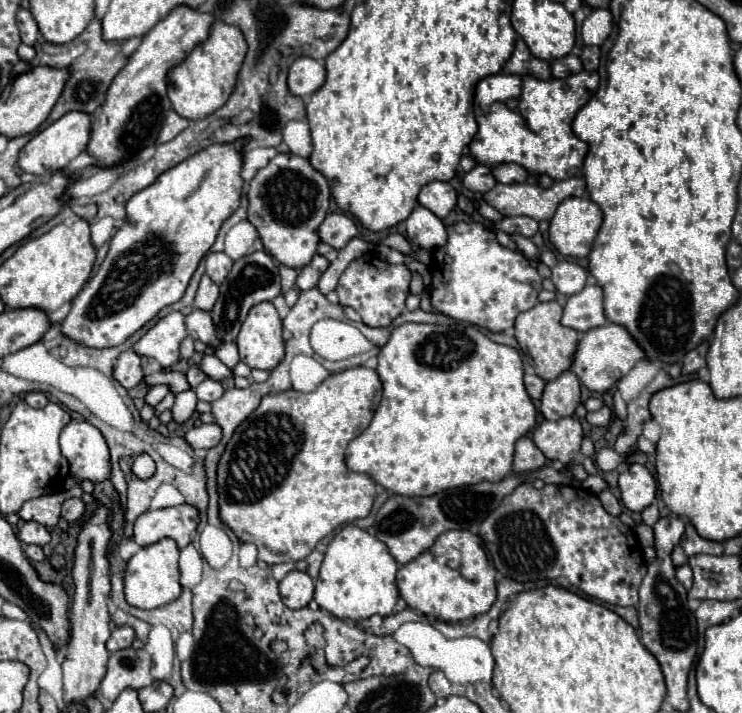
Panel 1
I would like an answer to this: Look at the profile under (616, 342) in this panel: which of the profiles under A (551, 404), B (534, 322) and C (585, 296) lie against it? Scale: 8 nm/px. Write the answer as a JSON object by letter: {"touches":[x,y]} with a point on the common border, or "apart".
{"A":{"touches":[576,375]},"B":{"touches":[574,351]},"C":{"touches":[595,327]}}

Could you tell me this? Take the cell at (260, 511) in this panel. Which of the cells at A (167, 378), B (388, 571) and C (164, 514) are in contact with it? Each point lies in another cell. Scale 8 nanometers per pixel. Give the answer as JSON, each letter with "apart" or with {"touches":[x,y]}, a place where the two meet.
{"A":"apart","B":{"touches":[342,526]},"C":"apart"}

